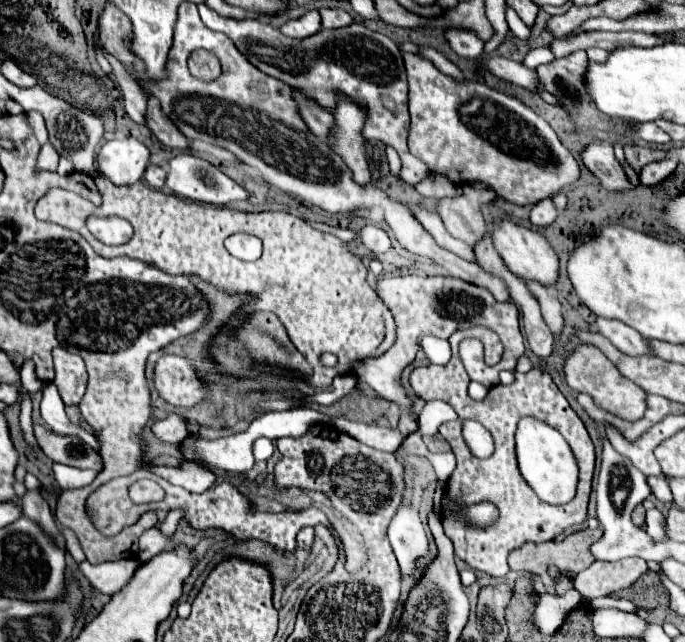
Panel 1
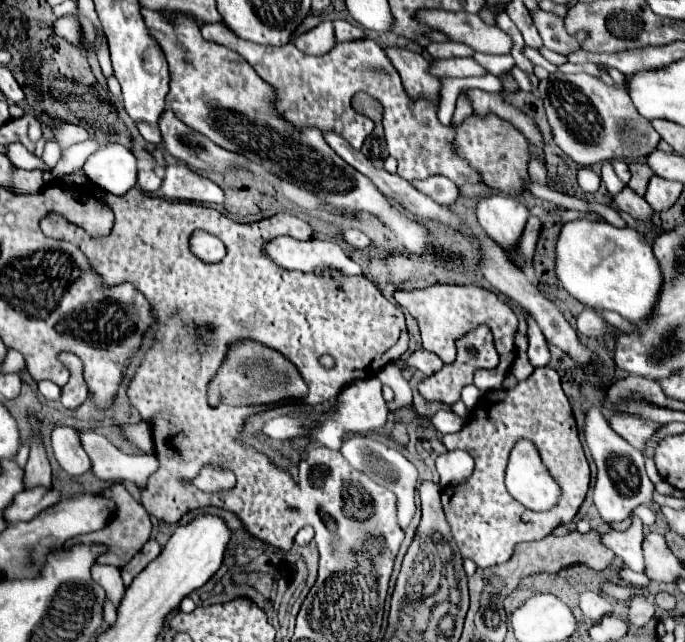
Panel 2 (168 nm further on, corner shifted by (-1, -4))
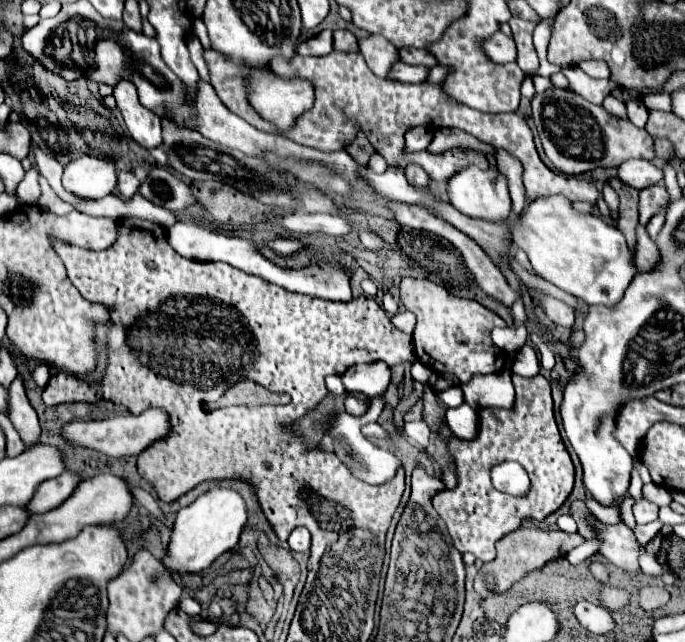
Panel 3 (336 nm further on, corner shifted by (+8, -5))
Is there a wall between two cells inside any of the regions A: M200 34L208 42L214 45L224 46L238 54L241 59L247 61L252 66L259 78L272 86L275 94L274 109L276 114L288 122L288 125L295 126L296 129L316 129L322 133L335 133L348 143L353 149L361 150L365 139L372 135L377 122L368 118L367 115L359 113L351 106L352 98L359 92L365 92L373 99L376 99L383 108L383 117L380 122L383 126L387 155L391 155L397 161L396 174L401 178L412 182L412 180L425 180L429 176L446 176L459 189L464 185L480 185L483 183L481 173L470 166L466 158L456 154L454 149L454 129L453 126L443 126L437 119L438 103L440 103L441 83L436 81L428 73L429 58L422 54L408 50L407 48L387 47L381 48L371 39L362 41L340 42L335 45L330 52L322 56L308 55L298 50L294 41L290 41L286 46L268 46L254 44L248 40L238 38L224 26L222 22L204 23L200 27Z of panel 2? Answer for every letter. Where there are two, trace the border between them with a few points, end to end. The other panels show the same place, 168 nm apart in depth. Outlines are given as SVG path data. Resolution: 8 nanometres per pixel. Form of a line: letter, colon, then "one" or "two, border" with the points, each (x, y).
A: two, border (384, 49), (383, 52), (398, 74), (404, 89), (414, 98), (424, 97), (436, 104)

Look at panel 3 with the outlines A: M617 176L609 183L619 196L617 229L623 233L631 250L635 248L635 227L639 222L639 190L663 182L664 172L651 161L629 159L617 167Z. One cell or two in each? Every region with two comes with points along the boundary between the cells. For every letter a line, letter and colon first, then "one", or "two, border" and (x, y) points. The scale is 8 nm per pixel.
A: two, border (617, 175), (627, 185), (634, 186), (638, 190)

